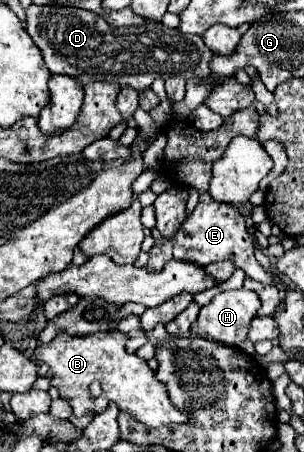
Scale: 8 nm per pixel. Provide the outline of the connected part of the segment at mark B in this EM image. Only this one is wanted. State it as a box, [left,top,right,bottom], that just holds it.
[35,332,189,426]

